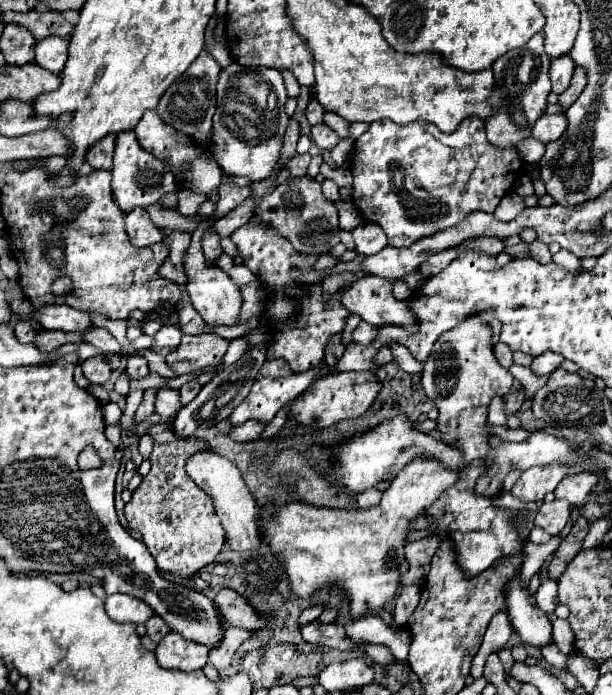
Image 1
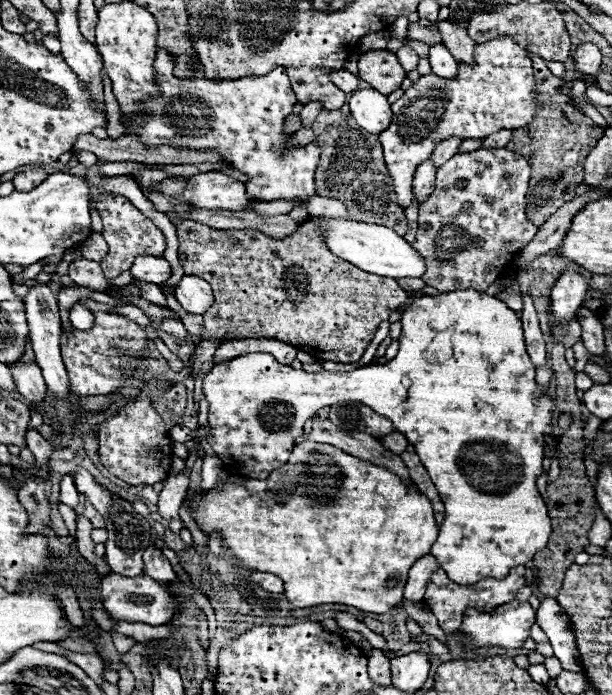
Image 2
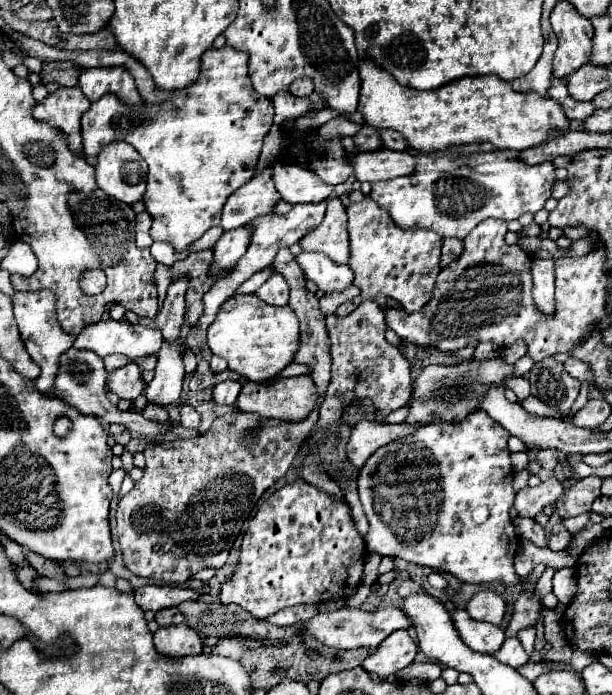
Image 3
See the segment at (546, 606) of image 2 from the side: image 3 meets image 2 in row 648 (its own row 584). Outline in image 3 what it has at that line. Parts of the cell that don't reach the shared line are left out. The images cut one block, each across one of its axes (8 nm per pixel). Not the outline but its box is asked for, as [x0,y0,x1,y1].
[554,568,576,606]

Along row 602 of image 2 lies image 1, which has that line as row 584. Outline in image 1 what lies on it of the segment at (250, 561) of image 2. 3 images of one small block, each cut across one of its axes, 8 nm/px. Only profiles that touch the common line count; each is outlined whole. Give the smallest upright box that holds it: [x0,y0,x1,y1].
[264,458,458,618]

